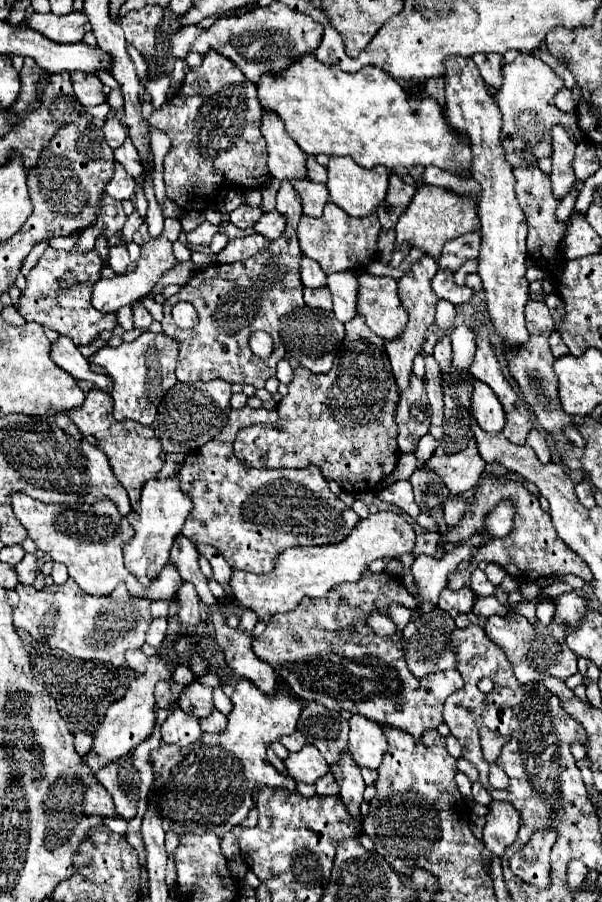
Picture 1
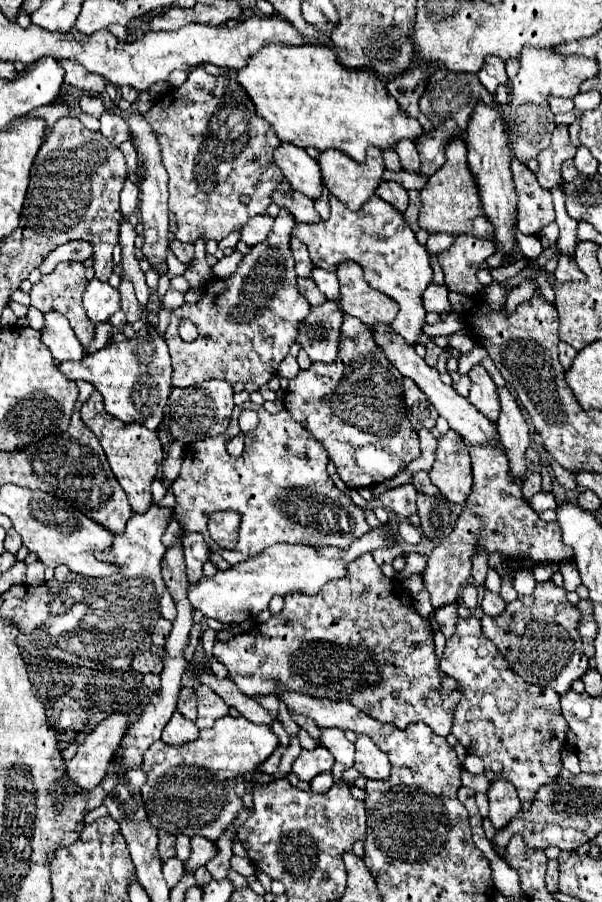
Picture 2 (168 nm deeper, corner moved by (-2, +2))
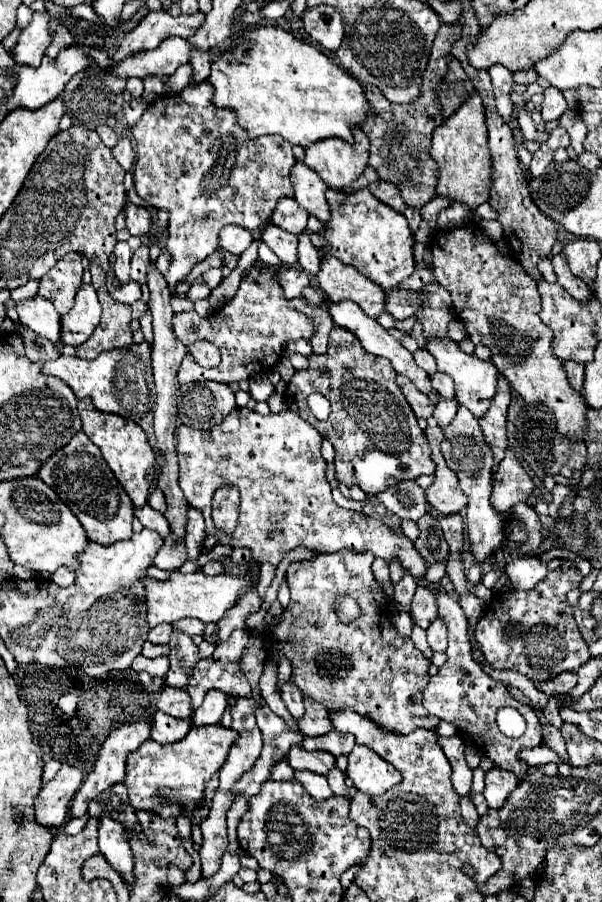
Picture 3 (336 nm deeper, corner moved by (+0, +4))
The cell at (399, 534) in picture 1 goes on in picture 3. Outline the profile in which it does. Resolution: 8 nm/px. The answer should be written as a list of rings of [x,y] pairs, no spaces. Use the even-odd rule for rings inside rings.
[[[173,572],[167,580],[153,580],[153,578],[143,578],[145,586],[145,602],[147,602],[147,626],[155,628],[157,624],[173,624],[181,618],[197,618],[201,622],[219,622],[223,614],[237,604],[237,598],[241,596],[243,590],[251,588],[253,572],[247,576],[229,576],[229,574],[219,574],[219,576],[205,576],[203,572],[195,574],[181,574]]]

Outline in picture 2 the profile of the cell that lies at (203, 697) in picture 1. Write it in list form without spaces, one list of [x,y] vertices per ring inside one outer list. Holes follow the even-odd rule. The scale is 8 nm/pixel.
[[[181,688],[177,710],[189,720],[197,720],[197,694],[191,688]]]

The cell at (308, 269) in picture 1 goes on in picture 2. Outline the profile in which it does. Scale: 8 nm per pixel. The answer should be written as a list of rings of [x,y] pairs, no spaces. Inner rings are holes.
[[[291,238],[291,252],[293,252],[293,258],[295,258],[295,272],[297,276],[305,276],[309,278],[315,264],[311,262],[309,258],[309,252],[307,252],[307,246],[295,238]]]

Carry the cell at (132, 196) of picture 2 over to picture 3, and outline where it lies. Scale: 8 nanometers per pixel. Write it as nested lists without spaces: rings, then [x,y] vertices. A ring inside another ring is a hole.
[[[127,202],[125,220],[127,220],[127,230],[131,236],[143,236],[143,234],[151,232],[153,218],[151,218],[151,212],[145,208],[139,208],[139,206]]]

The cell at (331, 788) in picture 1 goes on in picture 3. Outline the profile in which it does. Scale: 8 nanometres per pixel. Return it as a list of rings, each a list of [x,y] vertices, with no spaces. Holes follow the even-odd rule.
[[[295,772],[295,780],[303,784],[303,788],[315,798],[315,800],[325,800],[329,796],[333,796],[327,778],[321,778],[319,774],[309,774],[309,772]]]

